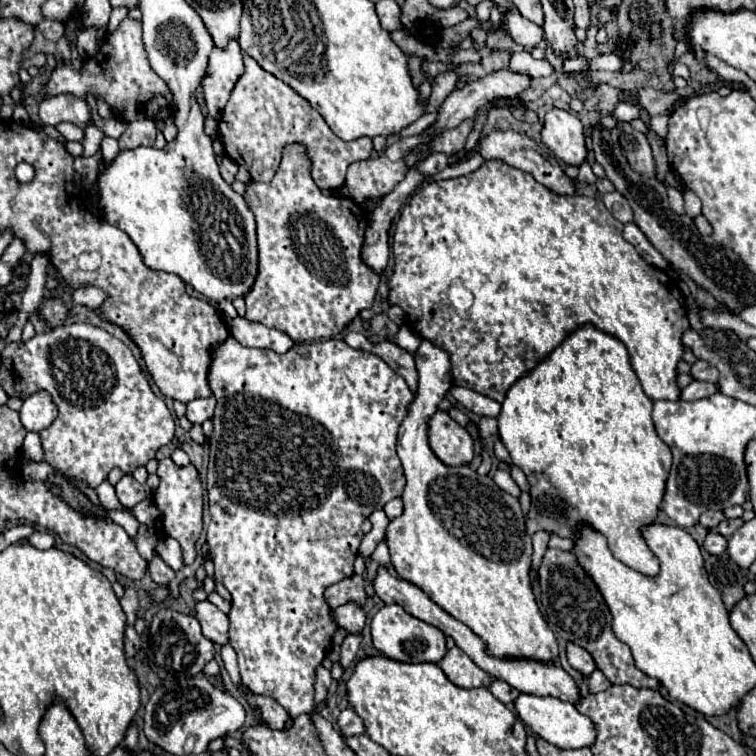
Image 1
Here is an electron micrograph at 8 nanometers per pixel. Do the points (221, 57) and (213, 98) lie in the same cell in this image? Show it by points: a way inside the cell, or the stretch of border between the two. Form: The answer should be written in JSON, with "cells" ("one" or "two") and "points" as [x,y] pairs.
{"cells":"one","points":[[216,78]]}

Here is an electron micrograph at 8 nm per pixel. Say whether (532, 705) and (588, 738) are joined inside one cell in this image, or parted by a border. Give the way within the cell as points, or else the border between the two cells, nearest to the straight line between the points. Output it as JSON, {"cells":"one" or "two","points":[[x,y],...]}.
{"cells":"one","points":[[554,715],[562,737]]}

